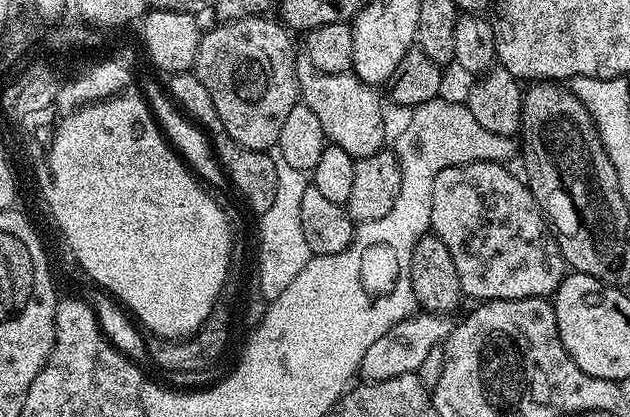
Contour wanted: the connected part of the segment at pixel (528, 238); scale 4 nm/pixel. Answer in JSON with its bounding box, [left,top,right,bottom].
[430,160,566,302]

